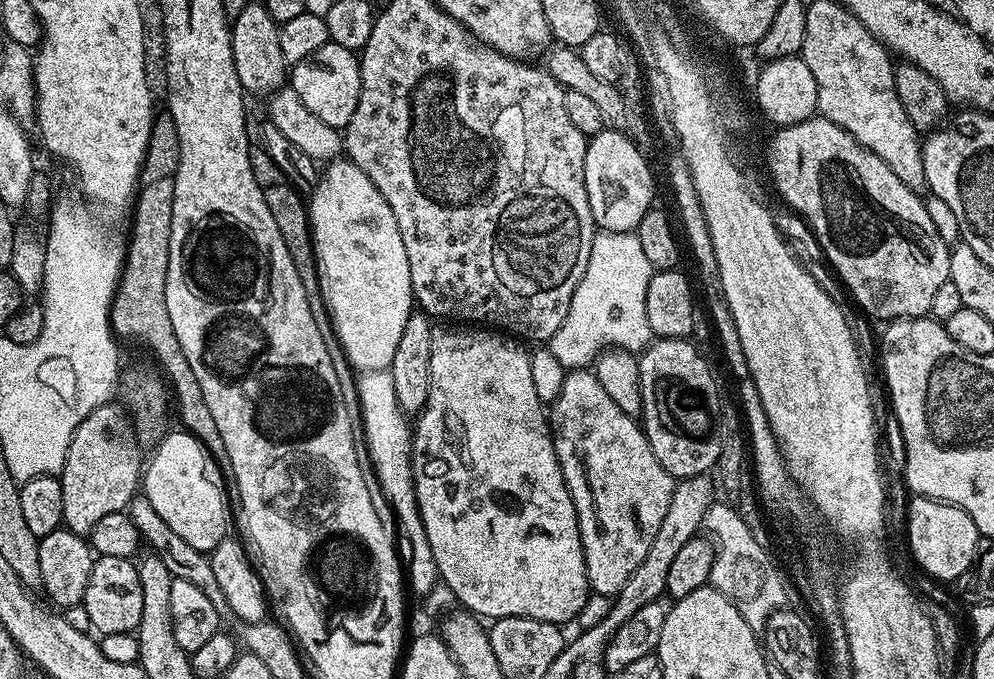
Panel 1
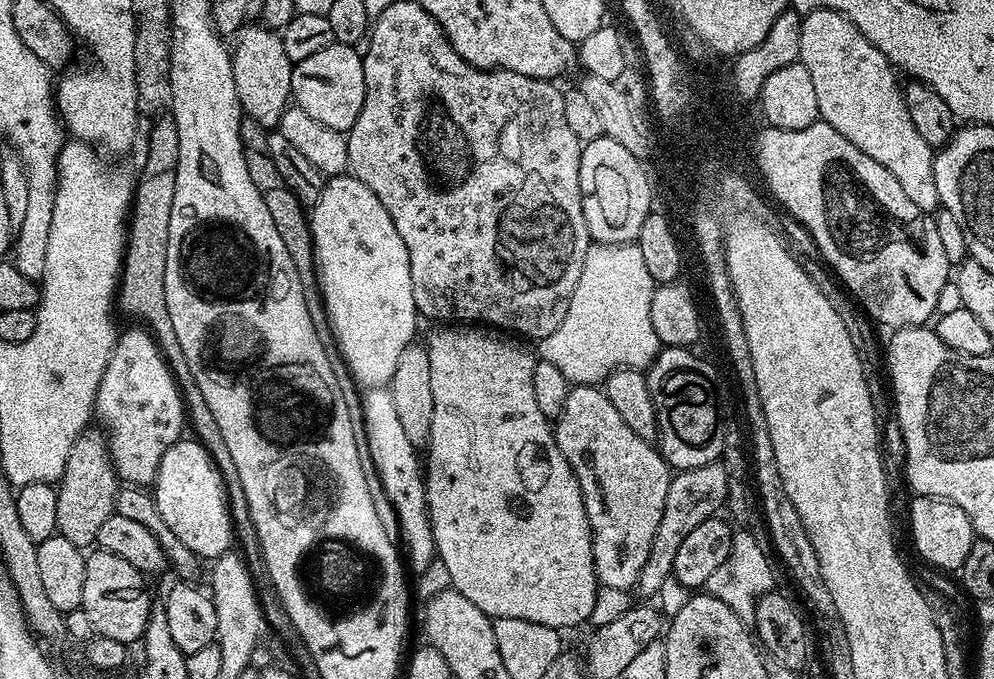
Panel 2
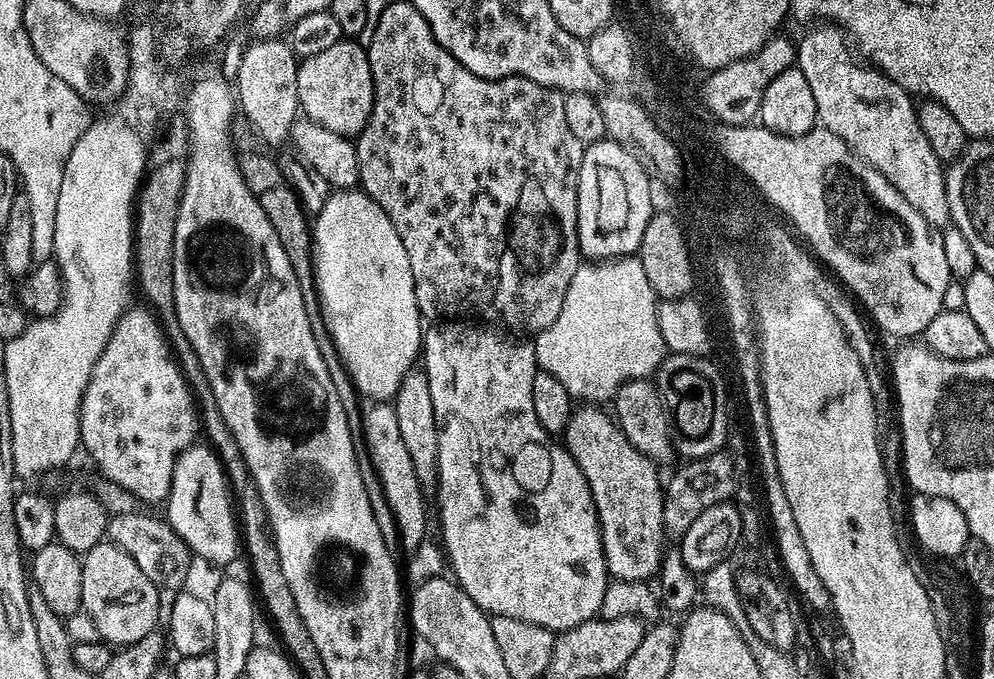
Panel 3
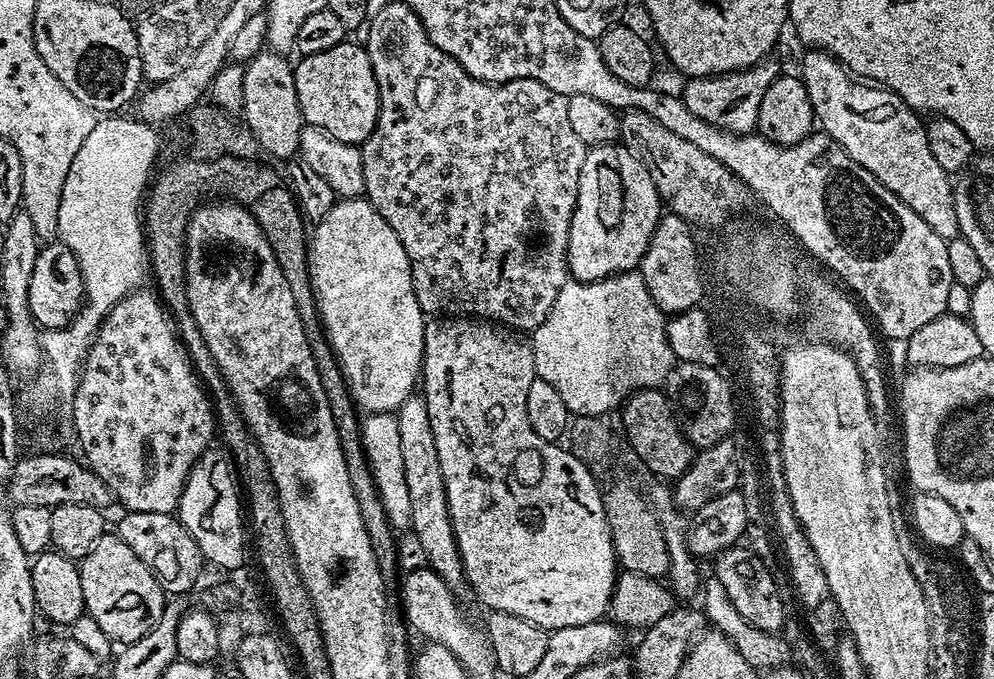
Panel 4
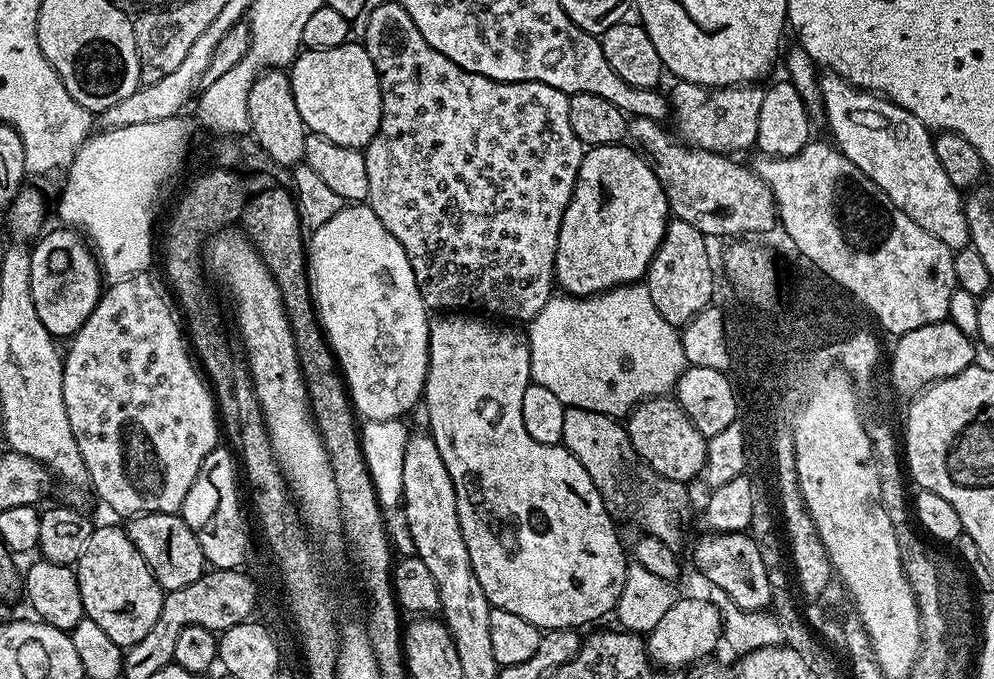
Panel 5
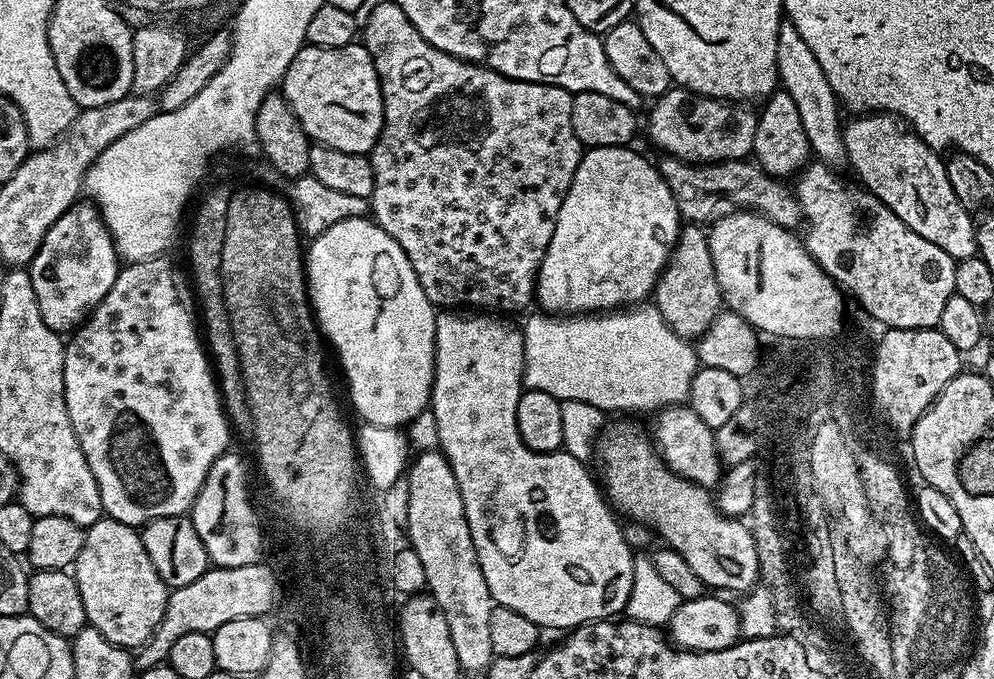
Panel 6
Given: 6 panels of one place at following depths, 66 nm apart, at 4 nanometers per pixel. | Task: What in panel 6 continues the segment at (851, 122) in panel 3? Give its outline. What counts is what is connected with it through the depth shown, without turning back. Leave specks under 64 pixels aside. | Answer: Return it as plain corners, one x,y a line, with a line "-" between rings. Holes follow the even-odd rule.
860,114
843,125
847,163
857,172
859,183
872,192
914,234
946,250
952,260
977,255
973,213
965,210
950,187
941,153
931,148
909,125
891,114

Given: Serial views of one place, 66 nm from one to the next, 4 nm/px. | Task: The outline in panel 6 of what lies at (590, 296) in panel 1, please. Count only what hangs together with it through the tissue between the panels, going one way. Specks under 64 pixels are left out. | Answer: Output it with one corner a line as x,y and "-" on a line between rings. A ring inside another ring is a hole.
644,302
639,306
629,307
627,310
613,310
607,314
566,314
562,317
556,314
539,315
530,317
525,324
522,324
524,334
524,378
522,384
525,389
542,390
559,401
569,399
588,402
605,414
611,414
611,412
650,412
652,414
672,405
683,405
687,401
692,379
698,371
696,349
689,341
674,334
674,330
670,330
670,326
662,318
662,314
651,303

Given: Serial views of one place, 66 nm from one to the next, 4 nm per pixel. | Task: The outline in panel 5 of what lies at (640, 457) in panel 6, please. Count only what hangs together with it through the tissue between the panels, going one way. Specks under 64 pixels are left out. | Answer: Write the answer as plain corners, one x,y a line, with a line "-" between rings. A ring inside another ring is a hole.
742,532
704,534
704,537
696,544
696,568
709,580
709,585
712,588
722,590
740,607
741,612
763,612
771,605
770,578
768,577
766,567
762,564
758,546
748,534

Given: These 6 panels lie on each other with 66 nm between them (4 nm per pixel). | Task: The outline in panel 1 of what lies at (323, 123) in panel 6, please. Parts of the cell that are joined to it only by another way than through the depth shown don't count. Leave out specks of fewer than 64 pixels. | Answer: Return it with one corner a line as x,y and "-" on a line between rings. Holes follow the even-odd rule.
331,42
318,46
314,54
302,58
302,62
291,65
290,87
298,94
302,106
310,110
326,126
343,129
354,118
354,106
358,106
358,94
362,86
360,77
360,57
357,53
346,50

